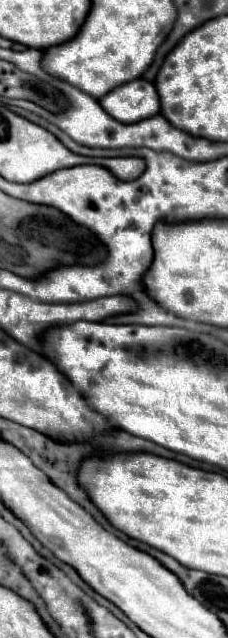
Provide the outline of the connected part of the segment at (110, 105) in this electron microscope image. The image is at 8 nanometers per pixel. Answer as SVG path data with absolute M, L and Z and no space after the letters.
M145 79L125 83L99 101L103 109L121 123L137 123L139 119L147 119L161 111L155 83Z

